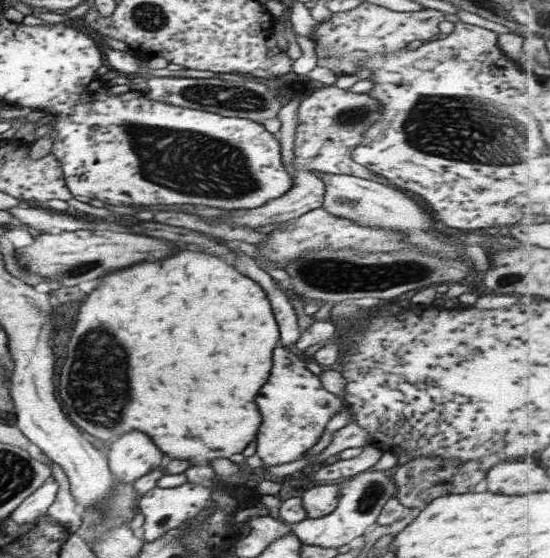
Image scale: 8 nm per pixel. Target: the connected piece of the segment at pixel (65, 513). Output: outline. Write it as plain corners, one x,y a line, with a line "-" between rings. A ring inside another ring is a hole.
51,462
51,476
58,486
54,501
45,511
45,517
52,518
59,526
65,529
67,535
76,533
81,524
81,516
77,509
77,503
70,491
70,484
62,468

